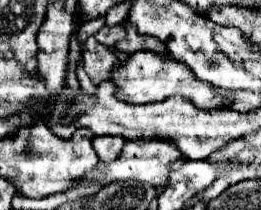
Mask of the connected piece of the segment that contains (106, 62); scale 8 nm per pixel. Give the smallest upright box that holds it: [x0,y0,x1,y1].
[82,37,118,87]

